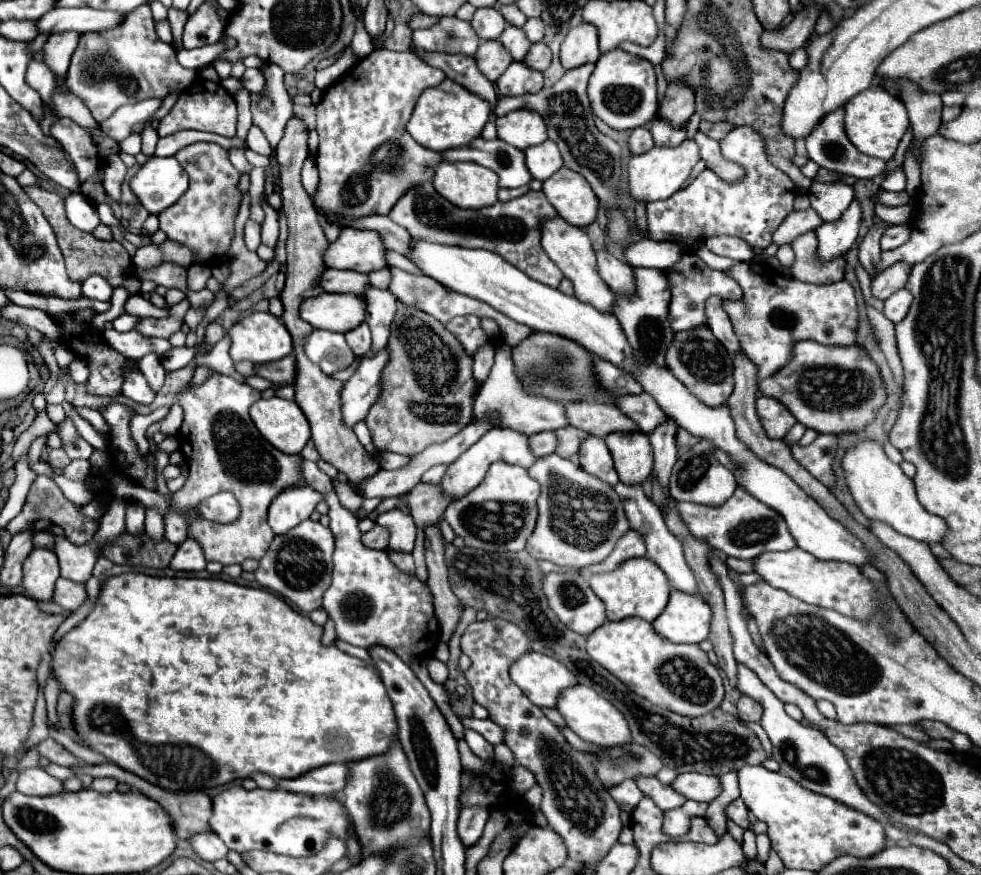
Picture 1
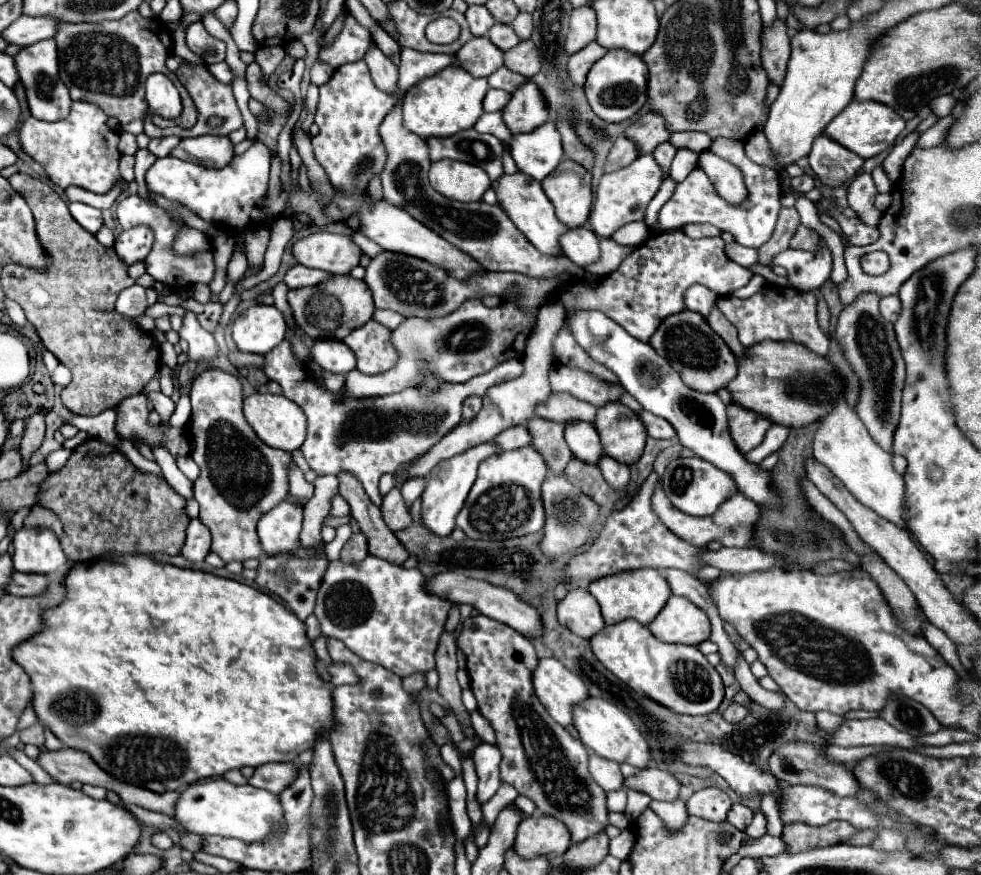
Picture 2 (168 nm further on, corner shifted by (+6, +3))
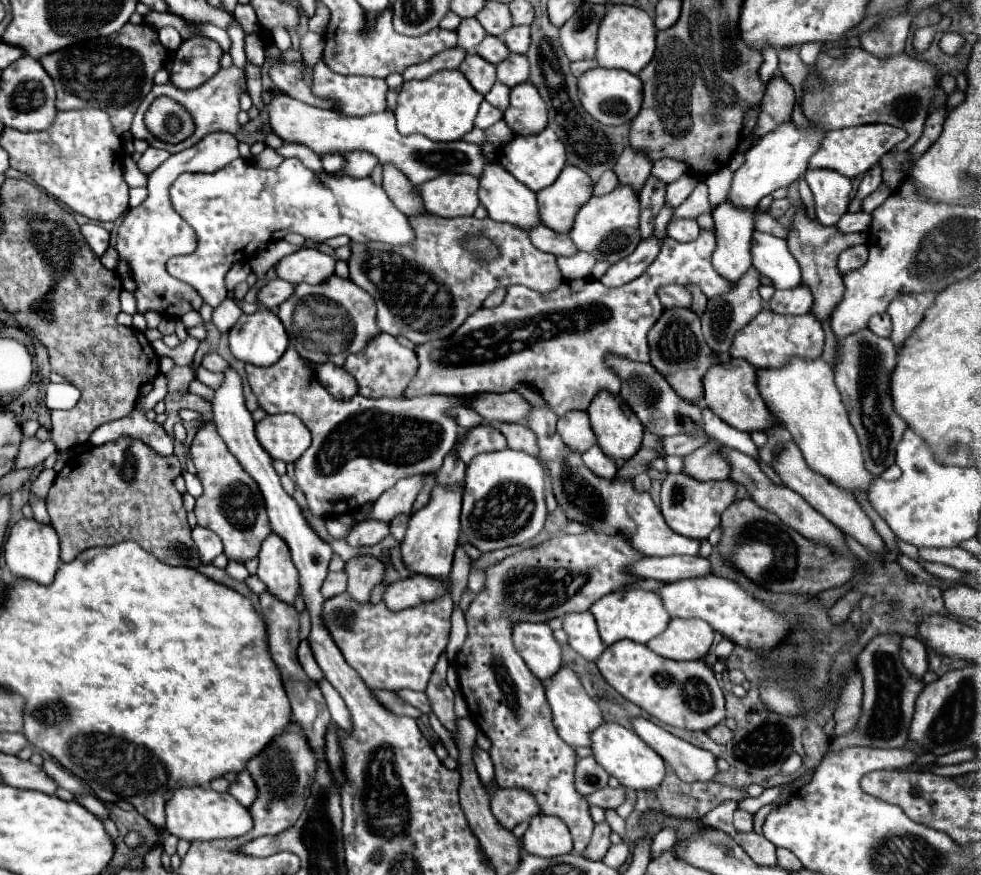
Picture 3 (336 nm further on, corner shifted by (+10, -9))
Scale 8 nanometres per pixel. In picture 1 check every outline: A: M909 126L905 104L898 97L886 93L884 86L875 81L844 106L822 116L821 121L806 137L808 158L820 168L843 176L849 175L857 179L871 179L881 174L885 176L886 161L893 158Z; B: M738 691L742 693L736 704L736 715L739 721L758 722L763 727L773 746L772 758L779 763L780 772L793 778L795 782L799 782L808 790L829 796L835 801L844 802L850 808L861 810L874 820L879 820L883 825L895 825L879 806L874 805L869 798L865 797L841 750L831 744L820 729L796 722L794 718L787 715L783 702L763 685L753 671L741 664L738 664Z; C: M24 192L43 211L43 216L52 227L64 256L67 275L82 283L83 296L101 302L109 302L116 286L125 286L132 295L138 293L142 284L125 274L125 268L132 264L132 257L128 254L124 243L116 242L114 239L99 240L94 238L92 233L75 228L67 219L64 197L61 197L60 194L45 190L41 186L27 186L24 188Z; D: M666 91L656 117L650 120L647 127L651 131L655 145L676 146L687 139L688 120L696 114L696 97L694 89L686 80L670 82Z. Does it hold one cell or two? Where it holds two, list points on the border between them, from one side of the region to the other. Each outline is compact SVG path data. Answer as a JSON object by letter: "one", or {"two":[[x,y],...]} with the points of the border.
{"A":{"two":[[844,106],[843,123],[848,139],[864,153],[885,161]]},"B":{"two":[[742,694],[747,693],[762,705],[762,715],[758,722]]},"C":{"two":[[81,282],[91,273],[98,273],[113,288]]},"D":{"two":[[656,116],[667,117],[675,126],[683,122],[687,123]]}}

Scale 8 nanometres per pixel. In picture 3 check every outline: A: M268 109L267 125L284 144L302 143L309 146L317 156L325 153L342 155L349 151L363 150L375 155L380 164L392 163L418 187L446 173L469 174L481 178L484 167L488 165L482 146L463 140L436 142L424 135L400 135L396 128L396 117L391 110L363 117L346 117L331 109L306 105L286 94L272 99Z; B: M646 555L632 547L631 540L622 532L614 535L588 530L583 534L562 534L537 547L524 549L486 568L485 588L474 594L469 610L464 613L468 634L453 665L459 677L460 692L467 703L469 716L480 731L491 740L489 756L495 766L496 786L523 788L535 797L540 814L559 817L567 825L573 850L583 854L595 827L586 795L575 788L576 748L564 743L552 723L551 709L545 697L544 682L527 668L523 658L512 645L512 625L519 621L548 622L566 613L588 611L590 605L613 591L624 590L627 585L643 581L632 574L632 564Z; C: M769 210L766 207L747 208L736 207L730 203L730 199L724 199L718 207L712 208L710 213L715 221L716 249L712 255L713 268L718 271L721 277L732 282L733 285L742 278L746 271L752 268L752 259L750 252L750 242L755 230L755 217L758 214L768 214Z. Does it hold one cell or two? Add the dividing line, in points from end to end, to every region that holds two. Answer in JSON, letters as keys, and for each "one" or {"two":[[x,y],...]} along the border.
{"A":"one","B":"one","C":"one"}

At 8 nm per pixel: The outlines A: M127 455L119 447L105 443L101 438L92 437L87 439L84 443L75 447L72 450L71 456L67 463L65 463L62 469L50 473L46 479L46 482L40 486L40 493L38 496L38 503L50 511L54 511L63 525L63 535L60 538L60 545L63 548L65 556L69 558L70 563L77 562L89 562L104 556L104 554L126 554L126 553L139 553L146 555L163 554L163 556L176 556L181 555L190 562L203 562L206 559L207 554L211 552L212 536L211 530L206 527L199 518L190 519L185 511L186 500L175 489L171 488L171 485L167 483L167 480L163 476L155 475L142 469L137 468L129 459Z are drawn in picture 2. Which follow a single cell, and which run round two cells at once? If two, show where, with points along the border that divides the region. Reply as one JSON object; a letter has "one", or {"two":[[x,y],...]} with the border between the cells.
{"A":{"two":[[190,519],[186,526],[185,540],[180,553]]}}

